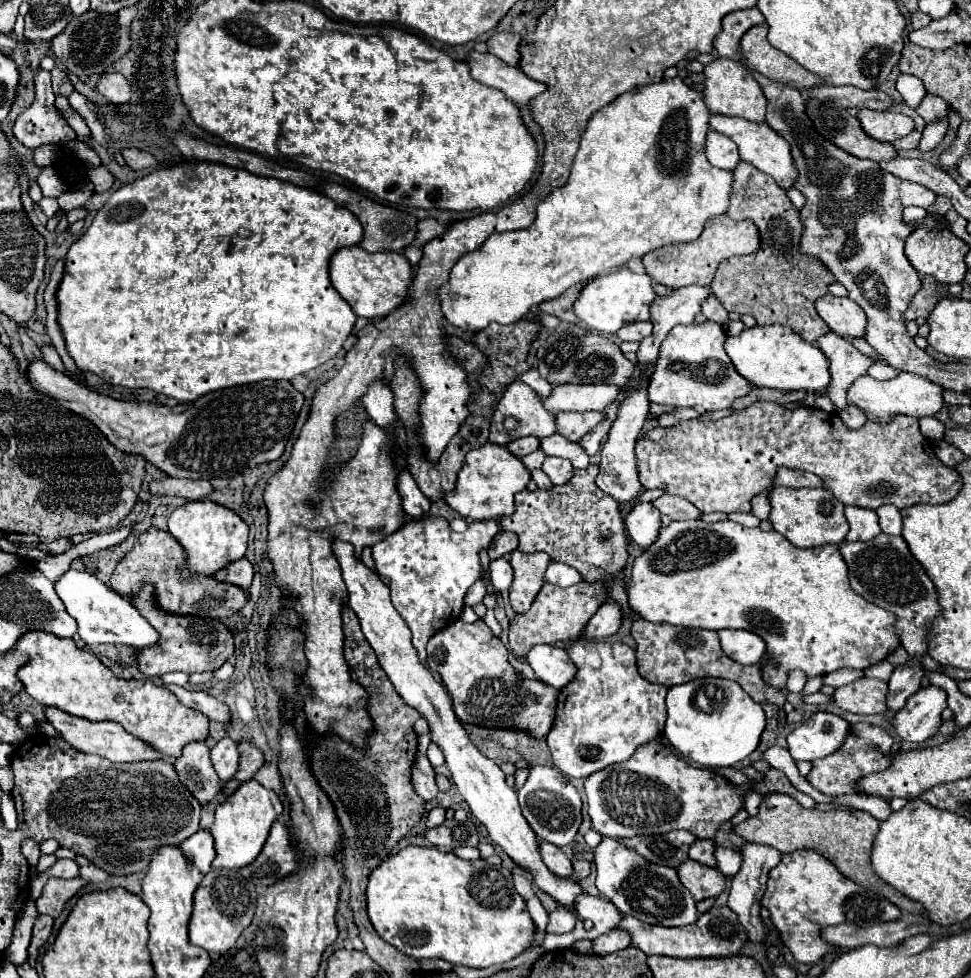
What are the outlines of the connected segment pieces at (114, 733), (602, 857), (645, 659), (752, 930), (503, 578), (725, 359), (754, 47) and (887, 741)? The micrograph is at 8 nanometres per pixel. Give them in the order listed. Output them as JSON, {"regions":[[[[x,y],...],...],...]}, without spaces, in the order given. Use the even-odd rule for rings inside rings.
{"regions":[[[[46,707],[44,717],[48,723],[52,723],[52,727],[60,733],[60,737],[66,743],[70,743],[74,749],[78,749],[82,753],[94,753],[94,755],[100,755],[100,757],[110,759],[114,763],[132,763],[132,761],[148,761],[148,759],[160,759],[162,757],[160,751],[152,749],[150,745],[142,743],[140,739],[134,739],[118,723],[112,723],[112,721],[92,723],[88,719],[76,719],[74,715],[68,715],[56,707]]],[[[604,837],[594,851],[594,861],[598,869],[596,887],[606,895],[622,913],[628,913],[650,925],[664,927],[686,927],[698,919],[696,901],[690,891],[680,883],[672,867],[654,865],[642,859],[636,851],[626,849],[620,841]]],[[[646,619],[632,621],[632,637],[636,641],[636,659],[638,671],[644,679],[652,683],[660,683],[666,687],[686,683],[700,677],[724,677],[732,679],[742,685],[742,689],[758,703],[776,703],[778,707],[784,705],[784,693],[776,687],[764,683],[760,673],[760,663],[754,667],[744,667],[734,663],[728,655],[722,653],[720,641],[716,631],[706,629],[686,629],[686,627],[672,627],[670,623],[648,623]]],[[[746,843],[742,847],[742,853],[744,853],[742,869],[732,877],[732,887],[730,887],[730,895],[728,895],[728,907],[738,915],[738,921],[746,929],[748,939],[754,941],[754,943],[760,943],[760,941],[764,941],[768,937],[768,925],[760,917],[760,899],[762,899],[762,895],[766,891],[768,871],[780,863],[782,855],[774,847],[754,845],[754,843]]],[[[506,557],[490,561],[490,581],[494,583],[496,591],[510,589],[512,579],[514,579],[514,571],[512,571],[512,567],[510,567]]],[[[704,321],[692,325],[676,325],[660,347],[656,371],[652,375],[648,395],[652,403],[694,407],[702,405],[706,411],[720,411],[730,407],[738,397],[754,391],[752,383],[744,379],[724,351],[726,331],[722,325]]],[[[756,25],[748,29],[748,33],[740,41],[746,65],[750,69],[760,71],[768,79],[790,85],[798,91],[824,85],[824,79],[818,79],[818,75],[812,75],[810,71],[800,67],[794,59],[772,47],[766,35],[768,35],[768,25]]],[[[858,721],[850,727],[848,737],[840,745],[840,749],[836,749],[832,755],[826,755],[824,759],[812,761],[812,771],[808,773],[806,779],[808,779],[808,783],[812,783],[814,789],[818,789],[818,791],[822,791],[824,795],[830,795],[830,797],[860,793],[858,791],[858,781],[864,775],[880,773],[880,771],[884,771],[892,765],[890,747],[892,747],[892,737],[888,735],[886,729],[882,729],[878,725]]]]}

